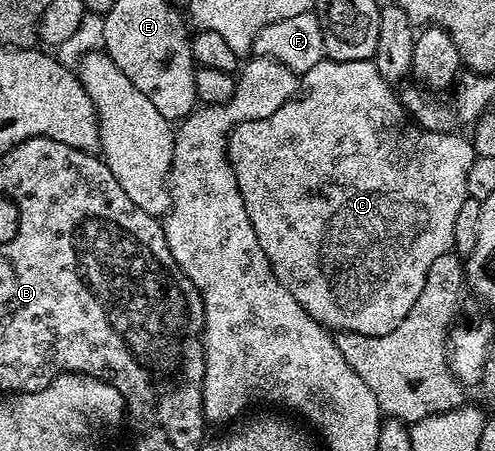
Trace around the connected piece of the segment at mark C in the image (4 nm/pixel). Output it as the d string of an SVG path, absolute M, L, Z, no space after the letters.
M324 59L317 63L317 67L309 67L309 71L302 74L301 92L289 103L285 103L285 107L277 107L269 119L253 119L249 123L241 123L227 138L227 157L235 172L241 199L245 199L249 223L253 223L253 231L257 231L257 243L261 243L261 251L265 251L273 275L277 275L289 295L301 303L309 316L328 331L356 333L362 337L389 335L389 331L393 331L397 323L409 315L413 303L417 303L417 295L421 295L421 287L425 287L425 275L429 275L432 263L441 255L454 250L453 227L457 223L457 211L461 211L469 199L465 179L469 179L469 167L473 167L477 156L474 144L452 131L423 129L416 125L395 92L381 71L377 71L374 60Z

